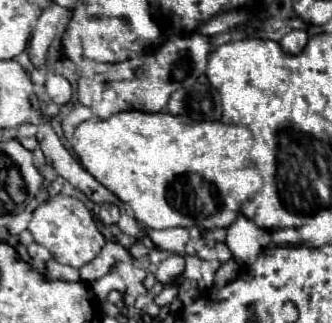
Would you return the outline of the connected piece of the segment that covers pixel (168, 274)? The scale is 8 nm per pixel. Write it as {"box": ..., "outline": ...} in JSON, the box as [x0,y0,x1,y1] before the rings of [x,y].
{"box":[155,256,185,286],"outline":[[[169,256],[165,262],[159,264],[157,272],[155,272],[155,278],[159,284],[163,286],[169,286],[173,284],[175,280],[179,280],[183,276],[183,270],[185,270],[185,262],[181,256]]]}

